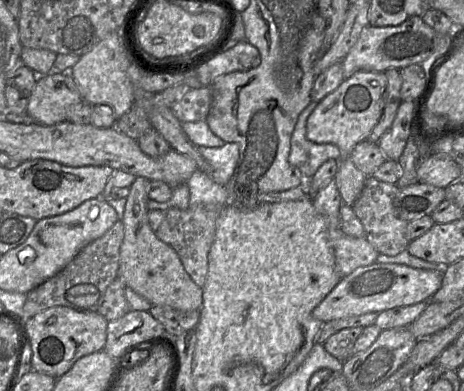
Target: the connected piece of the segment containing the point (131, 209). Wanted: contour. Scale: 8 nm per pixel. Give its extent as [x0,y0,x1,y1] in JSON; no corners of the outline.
[118,177,203,311]

